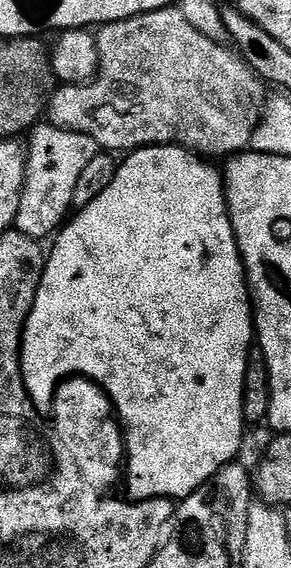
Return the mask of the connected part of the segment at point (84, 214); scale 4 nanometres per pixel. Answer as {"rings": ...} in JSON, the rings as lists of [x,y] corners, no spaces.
{"rings":[[[162,144],[162,145],[159,145],[159,146],[153,146],[153,147],[150,147],[150,148],[137,148],[137,149],[136,149],[136,151],[135,151],[135,152],[133,152],[133,153],[131,153],[131,154],[128,154],[128,155],[125,155],[125,156],[124,156],[124,157],[123,157],[123,160],[122,160],[122,163],[121,163],[121,164],[120,164],[120,165],[119,165],[119,167],[117,167],[117,170],[116,170],[116,172],[115,172],[115,174],[113,174],[113,176],[112,176],[112,181],[111,181],[111,182],[110,182],[110,186],[106,186],[106,190],[102,190],[102,194],[98,194],[98,198],[94,198],[94,202],[90,202],[90,203],[89,203],[89,204],[88,204],[88,205],[87,205],[87,206],[86,206],[86,207],[85,207],[85,208],[81,208],[81,209],[79,209],[79,211],[77,211],[77,212],[76,212],[76,213],[75,213],[75,215],[76,215],[76,217],[74,217],[74,216],[75,216],[75,215],[73,215],[73,216],[72,216],[72,217],[71,217],[71,219],[69,219],[69,220],[68,220],[68,221],[67,221],[67,223],[65,223],[65,224],[64,224],[64,225],[63,225],[63,227],[61,227],[61,228],[60,228],[60,229],[59,229],[59,231],[57,231],[57,232],[56,232],[56,233],[55,233],[55,236],[54,236],[54,241],[55,241],[55,240],[56,240],[56,245],[54,245],[54,246],[53,246],[53,248],[52,248],[52,252],[51,252],[51,248],[50,248],[50,251],[49,251],[49,252],[48,252],[48,253],[47,253],[47,256],[46,256],[46,259],[45,259],[45,261],[44,261],[44,273],[42,273],[42,274],[41,274],[41,275],[40,275],[40,285],[39,285],[39,286],[38,286],[38,290],[37,290],[37,291],[36,291],[36,297],[35,297],[35,298],[34,298],[34,306],[33,306],[33,307],[32,307],[32,309],[31,309],[31,310],[30,310],[30,314],[29,314],[29,315],[28,315],[28,320],[27,320],[27,322],[25,322],[25,323],[24,323],[24,338],[23,338],[23,340],[21,340],[21,341],[20,341],[20,372],[21,372],[21,374],[23,374],[23,375],[24,375],[24,388],[25,388],[25,389],[26,389],[26,390],[27,390],[27,391],[28,391],[28,398],[29,398],[29,400],[31,400],[31,402],[32,402],[32,405],[34,405],[34,406],[35,406],[35,408],[37,408],[37,410],[39,410],[39,411],[40,411],[40,412],[41,412],[41,414],[48,414],[48,413],[51,413],[51,410],[52,410],[52,403],[53,403],[53,402],[54,402],[54,398],[55,398],[55,397],[56,397],[56,387],[57,387],[57,386],[58,386],[58,385],[59,385],[59,384],[62,384],[62,383],[64,383],[64,381],[65,381],[65,380],[67,380],[67,379],[69,379],[69,378],[71,378],[71,377],[74,377],[74,376],[85,376],[85,377],[86,377],[86,379],[87,379],[87,380],[93,380],[93,381],[94,381],[94,383],[96,383],[96,385],[97,385],[97,386],[99,386],[99,387],[100,387],[100,388],[101,388],[101,389],[102,389],[102,391],[104,391],[104,393],[106,393],[106,395],[107,395],[107,396],[108,396],[108,397],[109,397],[109,398],[111,398],[111,400],[112,400],[112,407],[113,407],[113,408],[115,408],[115,410],[116,410],[116,415],[117,415],[117,417],[118,417],[118,419],[119,419],[119,421],[120,421],[120,427],[121,427],[121,429],[122,429],[122,431],[123,431],[123,434],[124,434],[124,447],[125,447],[125,449],[126,449],[126,480],[129,480],[129,482],[130,482],[130,483],[132,483],[132,485],[130,485],[130,486],[129,486],[129,488],[128,488],[128,493],[126,493],[126,496],[127,496],[127,499],[128,499],[128,500],[129,500],[129,501],[132,501],[132,502],[135,502],[135,501],[137,501],[137,500],[151,500],[151,499],[153,499],[153,498],[155,498],[155,499],[157,499],[157,500],[170,500],[170,501],[173,501],[173,502],[179,502],[179,501],[181,501],[181,500],[184,500],[184,499],[185,499],[185,498],[186,498],[186,497],[188,497],[188,496],[189,496],[189,495],[190,495],[190,494],[194,494],[194,493],[195,493],[195,492],[196,492],[196,491],[197,491],[197,490],[199,490],[199,488],[200,488],[200,487],[202,487],[202,486],[203,486],[203,484],[207,484],[207,483],[209,483],[209,481],[211,481],[211,479],[212,479],[212,477],[214,477],[214,476],[216,476],[216,475],[217,475],[217,474],[218,474],[218,473],[219,473],[219,472],[220,472],[220,471],[221,471],[221,470],[222,470],[222,469],[223,469],[223,468],[224,468],[224,467],[225,467],[225,466],[227,466],[227,465],[228,465],[228,464],[230,464],[230,463],[233,463],[233,461],[235,461],[235,460],[236,460],[236,459],[237,459],[237,457],[239,457],[239,456],[236,456],[236,455],[238,455],[238,454],[239,454],[239,452],[240,452],[240,447],[242,447],[242,446],[243,446],[243,444],[246,444],[246,430],[245,430],[245,434],[244,434],[244,379],[246,379],[246,378],[247,378],[247,376],[248,376],[248,351],[250,351],[250,350],[251,350],[251,348],[252,348],[252,351],[253,351],[253,348],[254,348],[254,313],[253,313],[253,311],[252,311],[252,293],[251,293],[251,292],[249,292],[249,291],[248,291],[248,275],[246,275],[246,273],[244,273],[244,260],[243,260],[243,259],[242,259],[242,258],[241,258],[241,257],[240,257],[240,247],[239,247],[239,246],[238,246],[238,242],[237,242],[237,241],[236,241],[236,235],[235,235],[235,234],[234,234],[234,226],[233,226],[233,225],[232,225],[232,223],[231,223],[231,222],[230,222],[230,214],[229,214],[229,213],[228,213],[228,199],[227,199],[227,198],[226,198],[226,194],[225,194],[225,193],[224,193],[224,177],[223,177],[223,175],[222,175],[222,172],[221,172],[221,169],[220,169],[220,168],[219,168],[219,167],[217,167],[217,168],[215,168],[215,166],[214,166],[214,165],[212,165],[212,164],[215,164],[215,163],[212,163],[212,162],[209,162],[209,161],[208,161],[208,160],[207,160],[207,159],[204,159],[204,158],[201,158],[201,157],[200,157],[200,156],[199,156],[199,155],[197,155],[197,153],[195,153],[195,152],[189,152],[189,151],[188,151],[188,149],[186,149],[186,148],[178,148],[178,147],[176,147],[176,145],[175,145],[175,144]]]}

